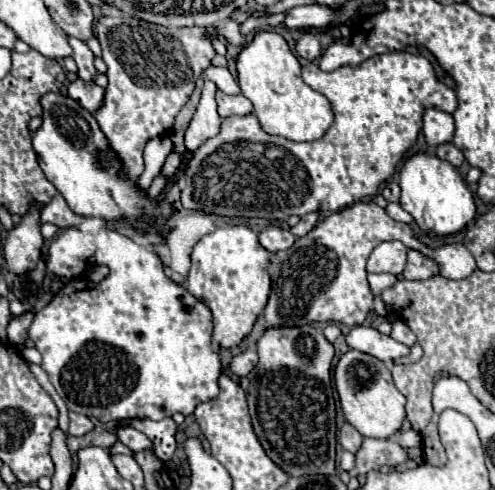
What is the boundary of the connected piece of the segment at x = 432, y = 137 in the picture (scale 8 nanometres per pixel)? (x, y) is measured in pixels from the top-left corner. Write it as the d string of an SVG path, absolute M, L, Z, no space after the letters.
M428 107L424 111L424 135L426 135L426 141L430 147L434 145L440 145L440 143L446 143L446 141L452 141L454 137L454 117L446 111L440 111L436 107Z

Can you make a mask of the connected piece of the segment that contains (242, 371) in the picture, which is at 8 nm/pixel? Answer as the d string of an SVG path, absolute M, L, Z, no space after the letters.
M244 351L244 353L240 353L240 355L236 355L234 359L232 359L232 363L230 363L230 371L234 373L234 375L238 375L238 377L246 377L254 367L256 367L256 363L258 363L258 355L256 355L256 351Z

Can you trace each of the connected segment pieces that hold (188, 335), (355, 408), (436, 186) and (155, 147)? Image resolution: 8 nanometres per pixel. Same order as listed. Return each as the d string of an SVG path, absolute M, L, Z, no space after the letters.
M110 229L108 267L110 273L100 283L88 279L66 283L54 299L34 315L30 339L42 353L42 369L48 373L50 383L64 399L68 411L96 417L102 423L120 419L158 421L174 413L194 413L198 403L218 395L218 377L222 373L220 355L212 349L212 311L190 295L184 285L164 275L156 251L134 243L114 229Z
M350 349L340 357L334 369L334 381L346 421L352 423L364 437L386 439L400 429L406 417L404 413L406 397L396 389L390 369L380 359Z
M414 153L410 155L400 169L400 205L416 219L416 223L434 235L450 235L466 227L476 217L476 205L472 191L466 181L460 177L452 163L436 159L436 153Z
M166 135L154 137L154 139L150 139L146 143L146 147L144 147L146 169L138 177L138 183L136 183L142 191L146 191L152 185L154 177L160 173L160 169L162 169L162 165L164 165L164 161L166 161L166 157L168 157L170 151L172 151L172 141Z

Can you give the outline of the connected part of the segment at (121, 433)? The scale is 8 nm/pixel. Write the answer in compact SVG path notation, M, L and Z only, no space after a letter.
M130 425L118 427L118 429L116 429L116 437L118 437L126 447L130 447L132 451L142 451L142 449L152 447L150 439L148 439L144 433L140 433L140 431L136 431L134 427L130 427Z

